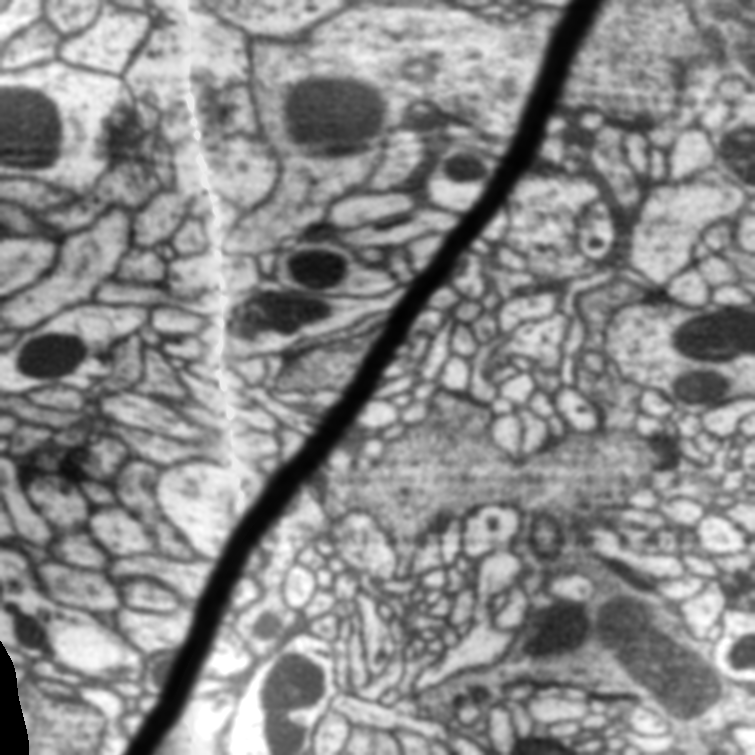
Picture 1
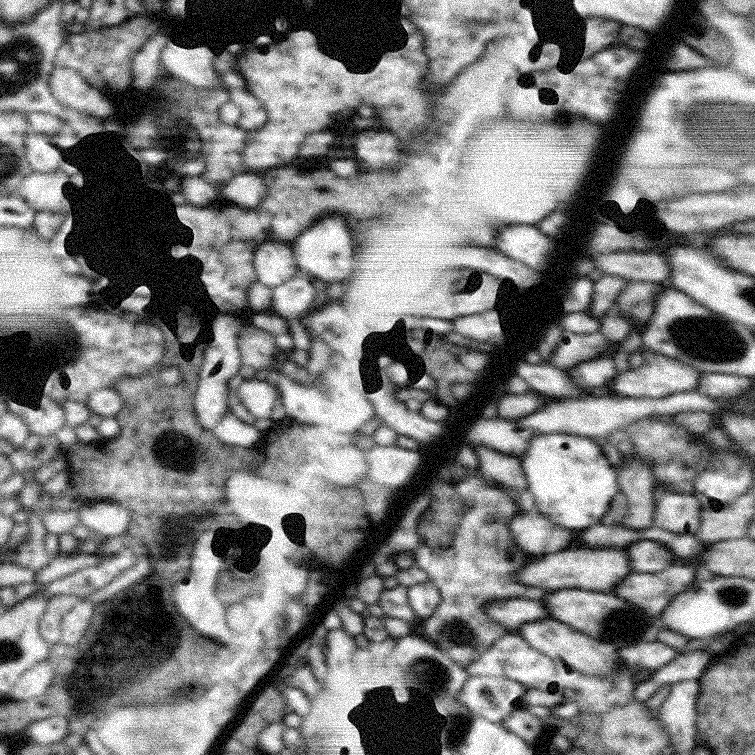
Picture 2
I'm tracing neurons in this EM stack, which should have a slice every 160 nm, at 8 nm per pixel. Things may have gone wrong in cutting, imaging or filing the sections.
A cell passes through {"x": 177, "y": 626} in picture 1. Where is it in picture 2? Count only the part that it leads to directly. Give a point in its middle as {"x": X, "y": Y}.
{"x": 652, "y": 592}

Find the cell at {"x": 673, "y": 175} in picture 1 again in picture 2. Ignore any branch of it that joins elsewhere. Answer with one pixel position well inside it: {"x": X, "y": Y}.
{"x": 42, "y": 155}

